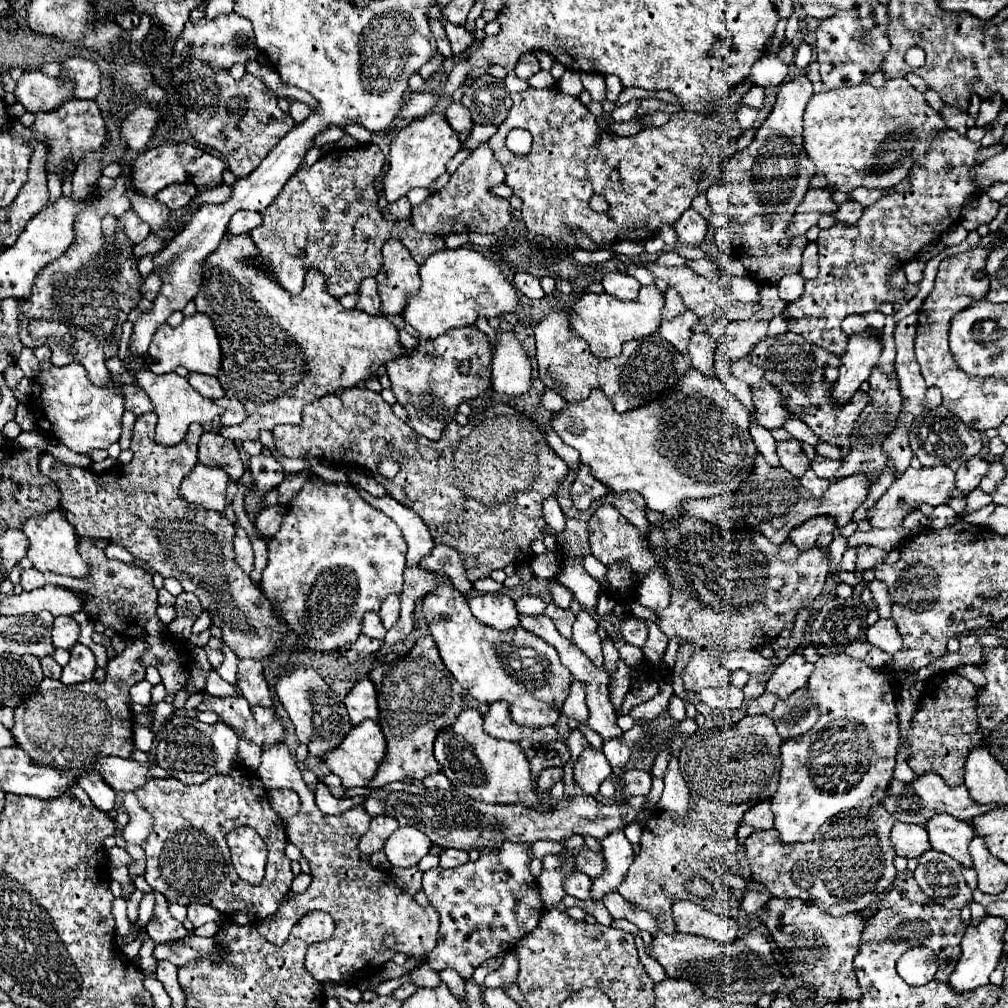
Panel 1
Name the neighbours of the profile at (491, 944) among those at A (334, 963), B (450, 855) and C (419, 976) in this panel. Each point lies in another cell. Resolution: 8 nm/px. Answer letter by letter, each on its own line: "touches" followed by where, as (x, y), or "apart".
A: touches (438, 928)
B: touches (454, 866)
C: touches (431, 967)

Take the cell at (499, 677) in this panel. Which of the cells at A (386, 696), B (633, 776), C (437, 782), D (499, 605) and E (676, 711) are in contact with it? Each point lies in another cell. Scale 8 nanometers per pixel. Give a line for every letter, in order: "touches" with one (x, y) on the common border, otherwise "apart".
A: touches (452, 674)
B: apart
C: apart
D: touches (487, 624)
E: apart

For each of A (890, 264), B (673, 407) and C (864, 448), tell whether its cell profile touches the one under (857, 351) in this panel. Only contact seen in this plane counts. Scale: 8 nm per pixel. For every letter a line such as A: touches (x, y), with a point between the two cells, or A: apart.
A: touches (846, 345)
B: apart
C: touches (871, 371)

